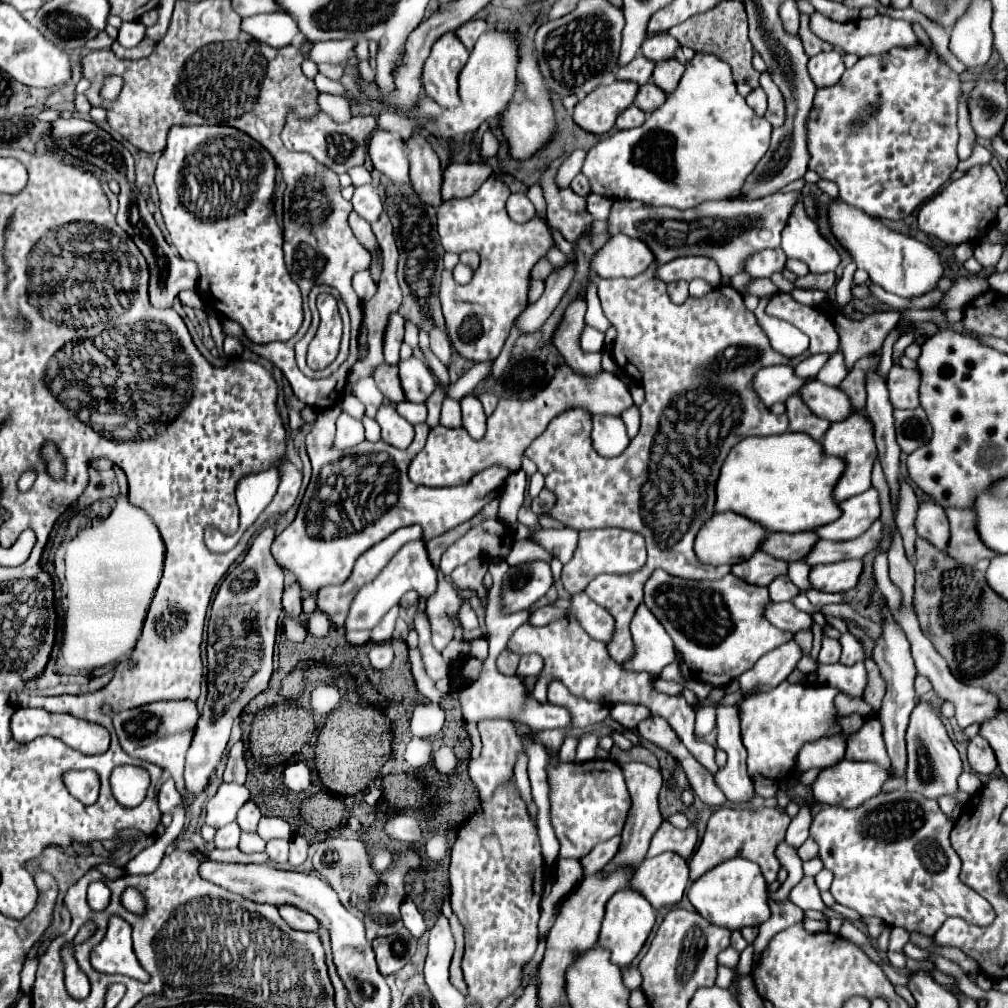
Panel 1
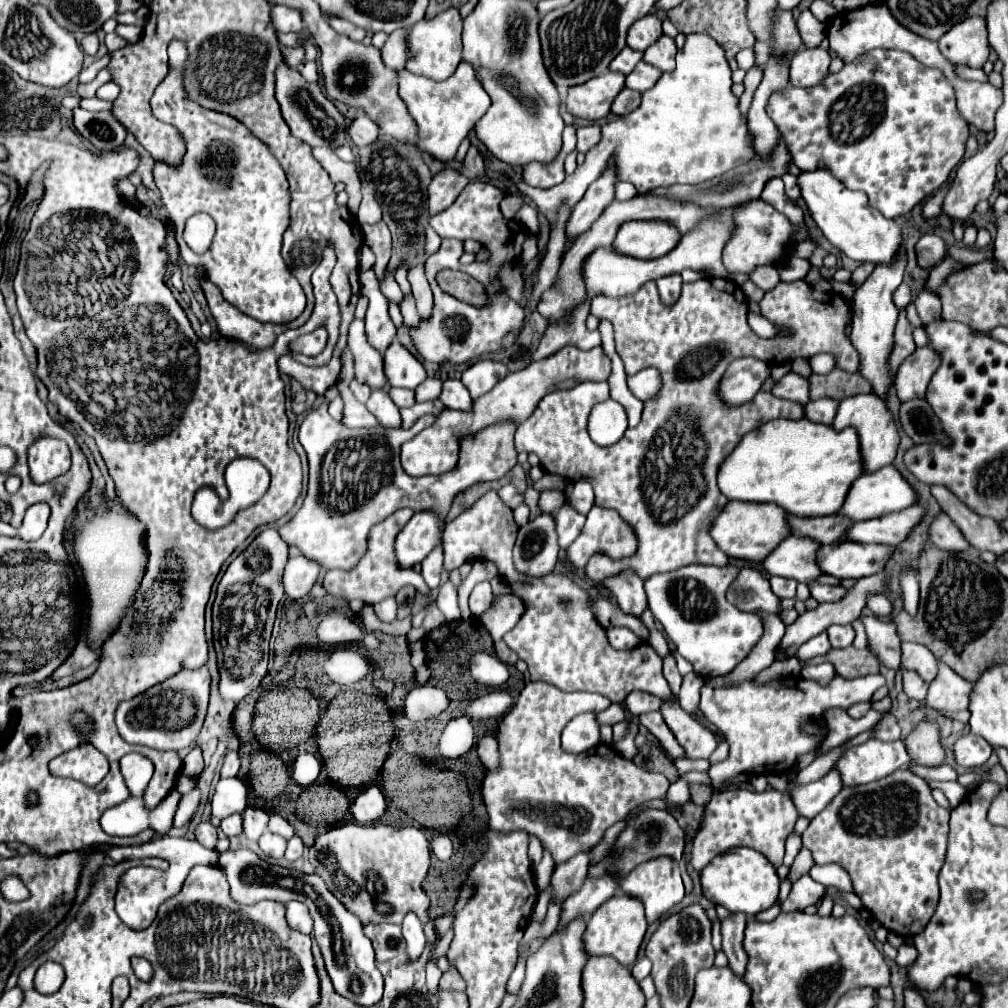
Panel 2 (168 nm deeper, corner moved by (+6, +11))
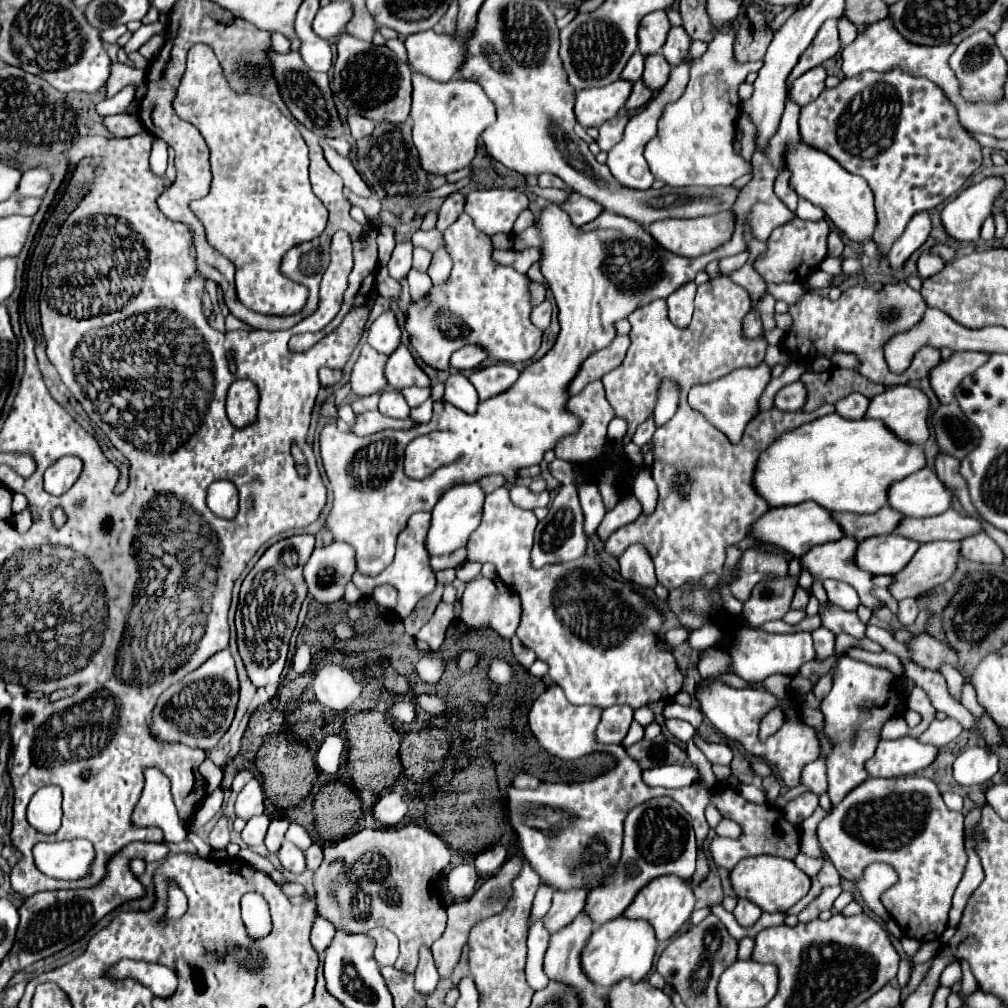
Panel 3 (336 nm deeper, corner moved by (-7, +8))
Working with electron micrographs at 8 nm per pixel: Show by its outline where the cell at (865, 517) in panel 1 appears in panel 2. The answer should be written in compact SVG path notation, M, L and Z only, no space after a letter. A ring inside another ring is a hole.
M884 466L874 474L862 474L852 482L852 488L848 490L846 502L840 508L840 516L856 522L856 520L870 520L872 516L884 516L890 512L904 510L916 502L916 494L910 488L910 484L900 476L900 472L894 466Z

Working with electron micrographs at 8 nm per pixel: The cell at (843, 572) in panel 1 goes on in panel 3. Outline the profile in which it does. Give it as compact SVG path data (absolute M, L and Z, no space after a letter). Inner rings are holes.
M877 535L859 543L855 561L873 575L895 575L913 559L917 549L919 543L903 539L903 535Z

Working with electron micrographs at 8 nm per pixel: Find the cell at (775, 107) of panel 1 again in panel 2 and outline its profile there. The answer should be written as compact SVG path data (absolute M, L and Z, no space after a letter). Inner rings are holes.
M876 48L872 52L866 52L866 54L858 56L852 64L846 64L836 74L828 74L820 84L816 84L812 88L792 88L788 84L784 92L776 92L776 96L772 96L772 100L768 100L768 116L776 122L778 130L782 132L782 136L786 140L786 146L788 146L788 150L792 154L792 160L794 160L794 164L800 170L808 170L808 172L812 170L814 172L818 166L824 166L846 188L862 190L868 196L868 204L872 208L880 210L886 218L898 218L898 216L910 212L918 202L922 202L924 198L928 198L930 194L934 194L942 184L946 184L952 168L958 166L958 162L964 156L964 142L968 138L968 124L960 116L960 112L956 108L956 92L952 92L952 84L948 84L948 78L938 68L928 68L928 66L920 64L908 52L882 50L882 48Z

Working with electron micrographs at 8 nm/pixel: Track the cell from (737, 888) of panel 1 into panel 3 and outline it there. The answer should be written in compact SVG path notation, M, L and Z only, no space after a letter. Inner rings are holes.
M771 855L749 857L749 859L739 861L739 865L731 871L731 881L733 881L737 897L745 897L745 899L753 901L767 913L777 913L777 911L785 913L801 897L805 897L811 887L811 877L805 875L793 861L781 859L781 857L771 857Z

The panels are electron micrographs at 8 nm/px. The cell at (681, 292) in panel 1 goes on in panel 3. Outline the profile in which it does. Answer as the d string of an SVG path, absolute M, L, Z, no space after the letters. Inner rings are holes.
M687 283L679 287L675 293L667 297L667 307L669 307L669 319L677 327L687 327L693 315L693 299L695 299L697 285Z

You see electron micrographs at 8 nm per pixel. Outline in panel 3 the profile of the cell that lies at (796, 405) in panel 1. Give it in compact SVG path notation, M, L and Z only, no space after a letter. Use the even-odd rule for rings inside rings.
M851 393L851 395L847 395L845 399L837 401L835 407L837 407L837 413L839 413L841 417L861 419L861 417L865 415L867 407L869 407L869 399L867 399L865 395L861 395L861 393Z

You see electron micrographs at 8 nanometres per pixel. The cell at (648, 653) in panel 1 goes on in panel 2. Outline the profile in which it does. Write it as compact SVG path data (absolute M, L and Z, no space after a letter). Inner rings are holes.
M626 570L614 578L608 578L606 588L610 588L618 600L618 606L624 614L642 618L644 610L648 610L648 598L644 592L644 582L634 572Z

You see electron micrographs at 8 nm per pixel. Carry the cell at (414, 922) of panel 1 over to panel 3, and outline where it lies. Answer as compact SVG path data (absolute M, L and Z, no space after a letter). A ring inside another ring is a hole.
M423 949L421 959L419 959L419 967L415 971L415 989L421 995L431 995L437 989L437 981L439 981L439 975L437 975L431 951Z

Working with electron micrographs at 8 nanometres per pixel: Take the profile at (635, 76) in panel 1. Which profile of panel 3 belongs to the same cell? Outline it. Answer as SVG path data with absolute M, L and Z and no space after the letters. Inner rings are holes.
M635 51L635 53L631 55L631 59L629 59L629 63L625 65L625 69L623 69L623 73L621 73L621 79L627 79L627 81L631 81L631 83L639 81L641 75L643 75L643 63L645 63L645 57L643 57L639 51Z

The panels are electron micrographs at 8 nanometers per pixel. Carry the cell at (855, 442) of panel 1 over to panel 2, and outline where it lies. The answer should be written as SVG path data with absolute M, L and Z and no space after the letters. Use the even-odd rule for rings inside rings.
M860 394L860 396L844 398L838 406L832 428L838 432L844 428L856 428L856 434L860 440L860 452L862 452L862 460L864 460L864 474L872 474L872 472L880 470L882 466L892 464L892 460L896 456L898 442L900 442L900 434L898 434L896 424L888 412L886 400L882 400L874 394Z

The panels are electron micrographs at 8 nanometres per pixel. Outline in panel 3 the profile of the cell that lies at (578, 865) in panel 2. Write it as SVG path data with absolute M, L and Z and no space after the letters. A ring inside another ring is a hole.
M571 889L565 893L561 893L561 891L553 893L553 905L551 905L549 913L543 917L545 929L553 935L553 933L561 931L565 925L569 925L571 919L583 911L585 897L587 897L585 889Z

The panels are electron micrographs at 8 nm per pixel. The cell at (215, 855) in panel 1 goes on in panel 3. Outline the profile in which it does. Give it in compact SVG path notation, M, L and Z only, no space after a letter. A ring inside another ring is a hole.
M221 815L217 825L213 827L213 831L209 833L209 845L213 849L225 849L227 843L229 843L229 821L225 815Z

